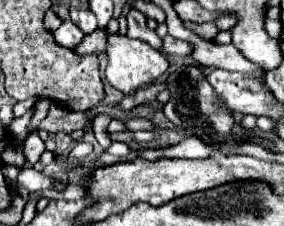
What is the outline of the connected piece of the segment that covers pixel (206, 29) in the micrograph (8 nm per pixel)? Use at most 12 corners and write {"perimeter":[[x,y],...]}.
{"perimeter":[[185,23],[205,41],[219,33],[217,23]]}

